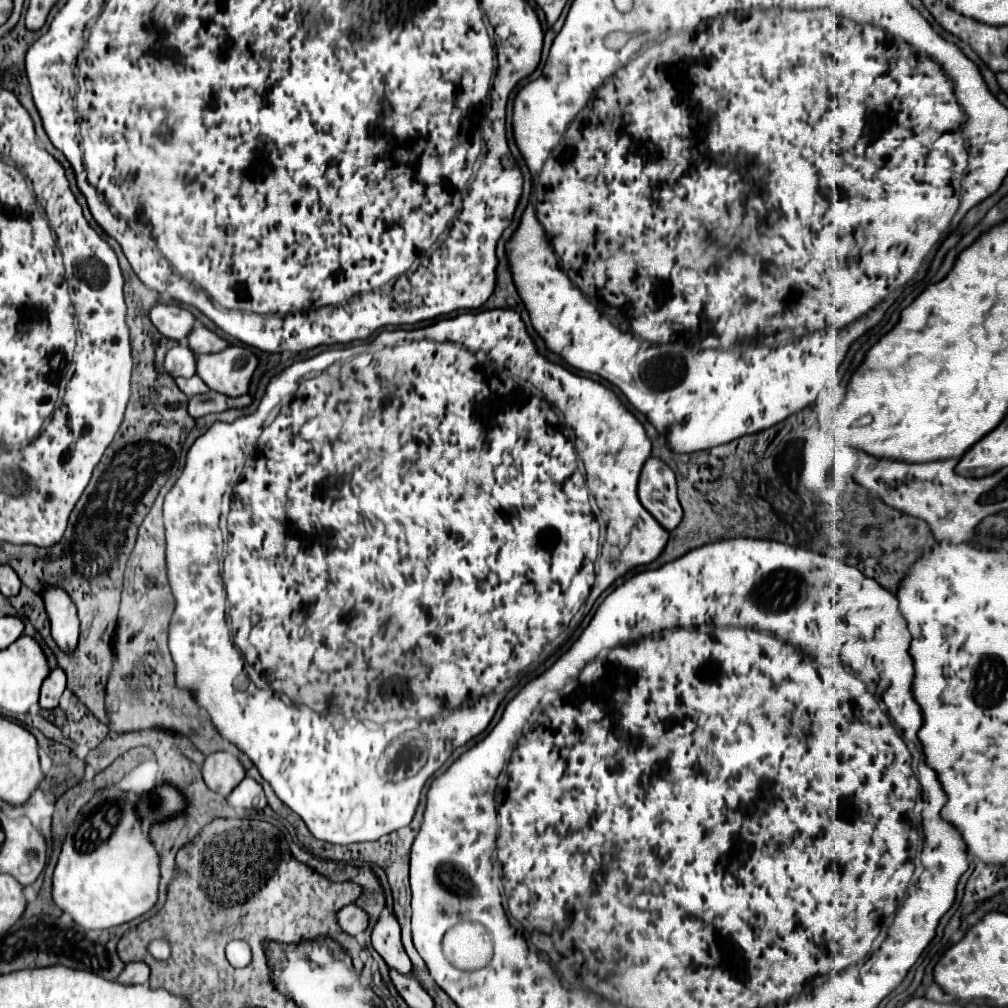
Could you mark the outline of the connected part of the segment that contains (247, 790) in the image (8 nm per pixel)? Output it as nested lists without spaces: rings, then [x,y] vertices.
[[[245,776],[239,786],[231,792],[231,796],[227,798],[229,804],[233,808],[253,808],[253,810],[261,810],[267,806],[267,798],[263,792],[263,786],[259,782],[255,782],[253,778]]]

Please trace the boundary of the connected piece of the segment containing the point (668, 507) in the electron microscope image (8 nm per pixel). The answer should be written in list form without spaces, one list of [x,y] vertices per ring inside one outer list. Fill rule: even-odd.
[[[649,458],[645,462],[637,494],[641,504],[665,530],[673,530],[681,522],[683,510],[678,500],[676,476],[659,458]]]

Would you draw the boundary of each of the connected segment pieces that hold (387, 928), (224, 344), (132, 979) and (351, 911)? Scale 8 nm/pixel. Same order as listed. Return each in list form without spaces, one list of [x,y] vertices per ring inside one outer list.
[[[383,912],[381,918],[377,920],[373,934],[373,948],[383,956],[383,960],[387,962],[387,966],[391,970],[397,970],[405,976],[411,976],[413,972],[413,964],[401,944],[401,930],[399,930],[399,922],[393,914]]]
[[[197,324],[193,328],[187,342],[195,354],[215,354],[215,352],[221,352],[223,348],[229,348],[227,340],[219,338],[215,332],[207,330],[203,324]]]
[[[131,962],[125,966],[123,974],[117,978],[119,984],[147,984],[149,968],[145,962]]]
[[[349,904],[349,906],[341,908],[337,918],[339,918],[339,926],[343,928],[343,932],[347,932],[351,936],[363,934],[365,928],[369,926],[367,912],[363,912],[363,908],[359,908],[357,904]]]

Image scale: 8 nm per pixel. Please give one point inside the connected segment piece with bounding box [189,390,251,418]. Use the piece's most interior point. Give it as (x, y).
(204, 404)

